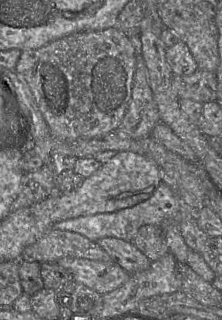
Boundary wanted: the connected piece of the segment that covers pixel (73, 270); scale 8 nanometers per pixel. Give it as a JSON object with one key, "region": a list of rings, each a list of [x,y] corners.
{"region":[[[64,257],[56,262],[72,274],[73,280],[103,295],[123,285],[130,275],[116,262]]]}

